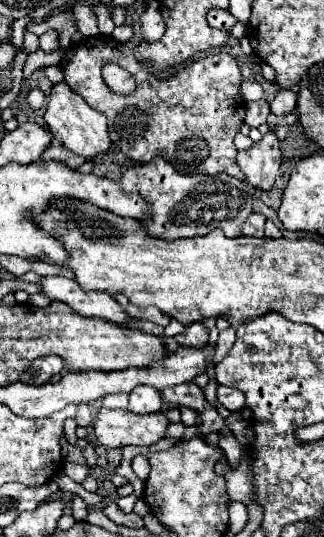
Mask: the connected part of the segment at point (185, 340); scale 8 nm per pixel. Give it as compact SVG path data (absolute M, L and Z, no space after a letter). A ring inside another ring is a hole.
M203 323L187 325L185 331L175 337L175 341L181 347L205 347L207 345L207 339L209 339L209 331L205 329Z

